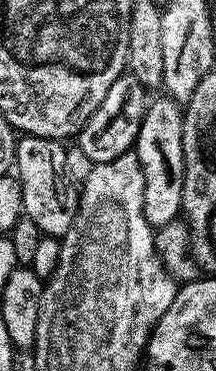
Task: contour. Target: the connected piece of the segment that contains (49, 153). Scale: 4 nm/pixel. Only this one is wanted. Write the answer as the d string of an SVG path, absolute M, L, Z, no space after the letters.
M26 136L16 146L16 177L22 189L22 213L42 230L43 235L56 239L68 232L78 211L79 191L64 173L66 152L67 147L57 138Z

